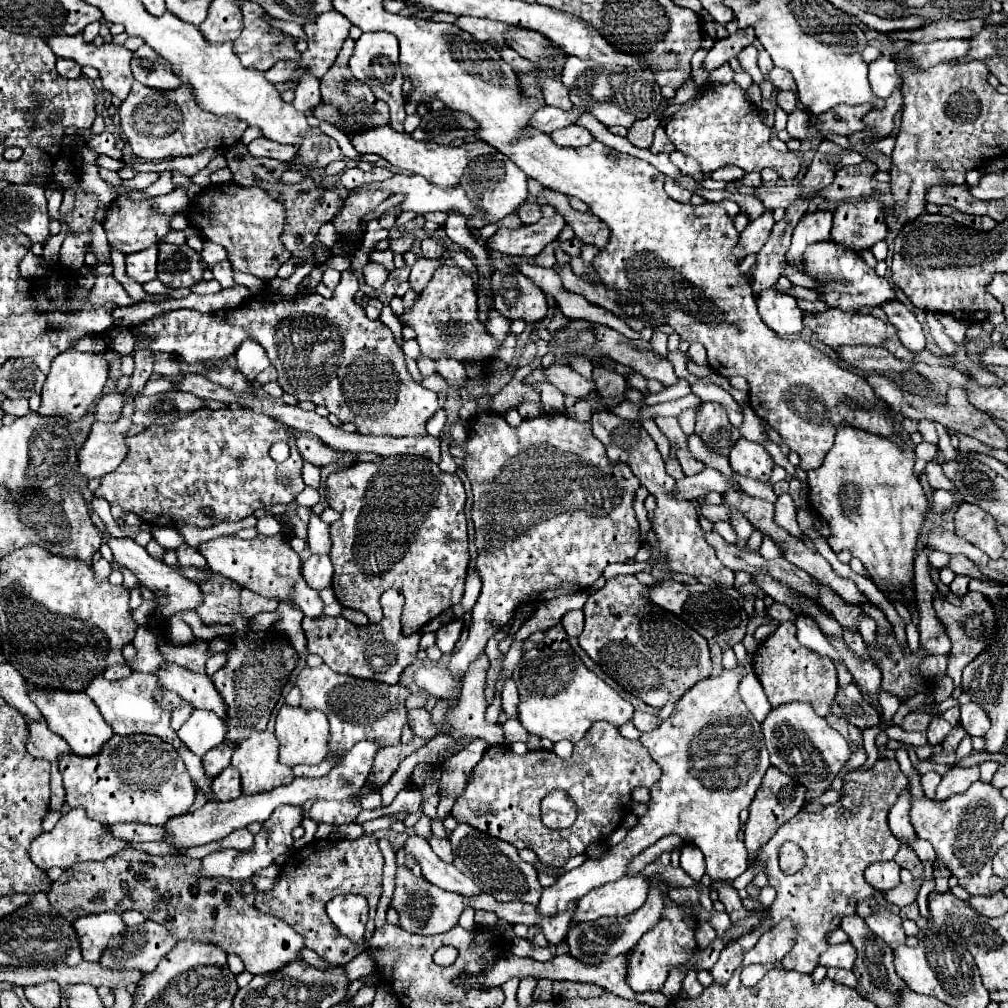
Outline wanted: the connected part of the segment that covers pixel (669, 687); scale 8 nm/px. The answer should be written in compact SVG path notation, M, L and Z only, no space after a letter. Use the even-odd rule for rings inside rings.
M617 575L605 583L603 589L589 595L585 607L585 629L579 635L579 643L585 653L627 693L635 695L643 703L661 709L669 701L679 701L701 679L711 675L711 655L707 639L695 633L679 617L655 607L647 599L647 585L641 585L635 575Z

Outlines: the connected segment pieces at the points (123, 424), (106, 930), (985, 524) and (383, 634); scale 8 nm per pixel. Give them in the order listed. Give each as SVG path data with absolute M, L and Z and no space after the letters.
M131 417L115 423L93 423L85 445L79 449L79 473L85 479L95 479L111 473L127 455L125 431L131 427Z
M111 911L79 917L79 921L73 921L73 925L75 933L79 933L85 961L99 961L103 951L107 949L109 939L125 929L121 917Z
M959 505L959 511L955 513L955 533L985 551L991 559L999 559L1005 549L1003 539L995 527L995 519L977 505Z
M387 589L381 595L381 607L383 607L383 619L379 623L369 623L365 627L353 625L345 617L303 617L303 631L307 637L307 649L309 653L315 653L323 657L323 661L337 673L371 679L371 681L383 681L383 683L397 683L399 675L407 665L411 665L417 659L419 653L419 639L421 633L403 635L401 633L401 609L403 609L403 595L399 589Z

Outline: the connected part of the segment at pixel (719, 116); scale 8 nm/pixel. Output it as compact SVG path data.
M735 83L707 87L705 95L695 105L683 107L675 113L675 117L665 125L665 131L677 151L701 163L703 173L713 173L725 165L737 165L747 173L769 167L783 181L793 181L801 169L799 159L791 151L781 153L769 145L771 129L761 121L759 109L747 101L745 91Z

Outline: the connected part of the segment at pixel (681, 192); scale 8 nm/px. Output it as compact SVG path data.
M665 177L665 193L667 193L671 199L679 201L679 203L689 203L689 199L691 199L691 191L679 187L671 177Z

